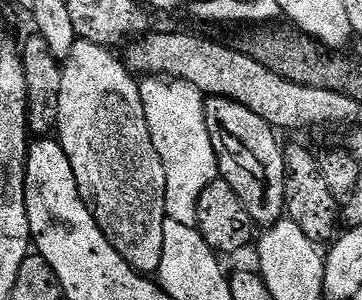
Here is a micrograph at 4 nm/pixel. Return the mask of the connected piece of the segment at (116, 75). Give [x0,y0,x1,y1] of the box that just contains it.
[54,40,161,271]

